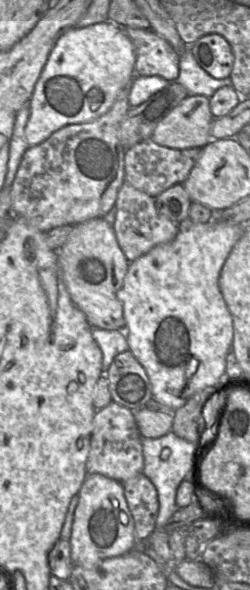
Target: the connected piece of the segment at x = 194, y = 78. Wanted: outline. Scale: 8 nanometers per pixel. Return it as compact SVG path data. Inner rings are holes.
M191 47L180 53L179 75L176 79L182 84L188 95L203 95L210 98L219 88L231 85L230 77L216 79L204 71L197 63Z

